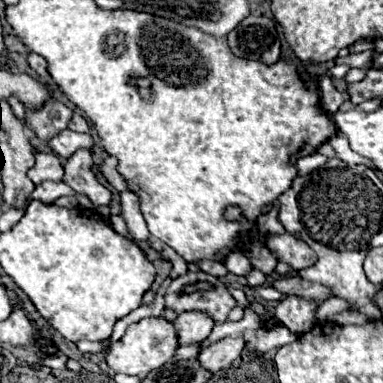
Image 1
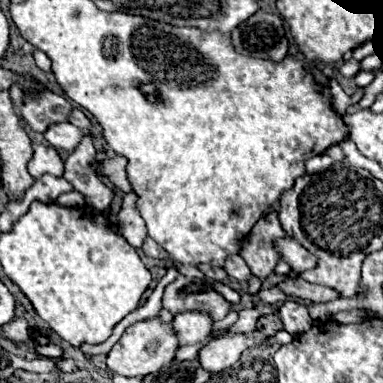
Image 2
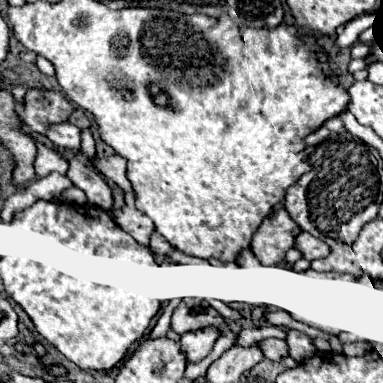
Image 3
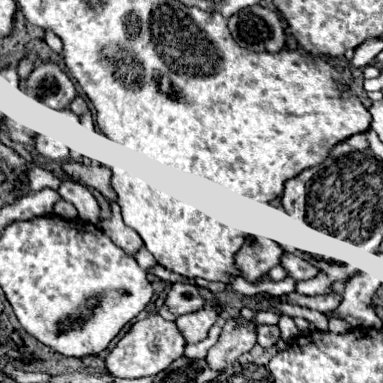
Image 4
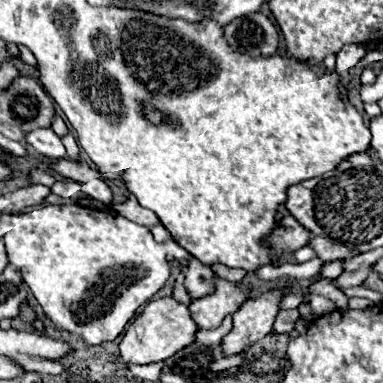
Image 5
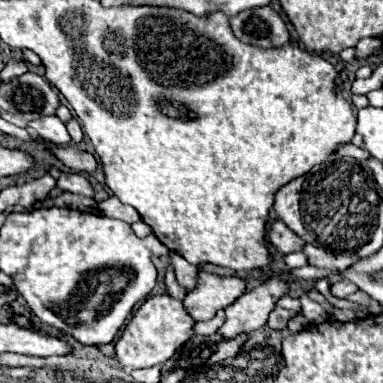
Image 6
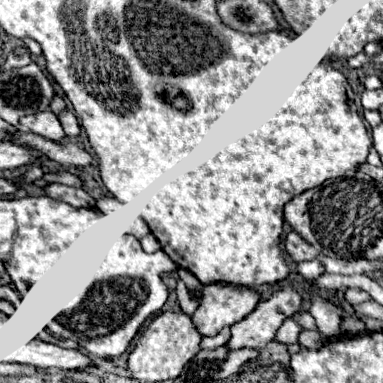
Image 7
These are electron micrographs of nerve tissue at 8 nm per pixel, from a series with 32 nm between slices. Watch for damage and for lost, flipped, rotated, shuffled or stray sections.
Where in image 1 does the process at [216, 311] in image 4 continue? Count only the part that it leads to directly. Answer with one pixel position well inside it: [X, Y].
[195, 326]

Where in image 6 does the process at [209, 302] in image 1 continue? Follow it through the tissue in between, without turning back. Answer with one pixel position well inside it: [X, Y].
[186, 274]

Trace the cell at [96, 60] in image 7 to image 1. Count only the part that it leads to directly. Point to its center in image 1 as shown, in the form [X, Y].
[222, 117]

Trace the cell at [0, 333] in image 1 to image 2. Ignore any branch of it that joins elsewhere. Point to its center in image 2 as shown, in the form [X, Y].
[19, 330]

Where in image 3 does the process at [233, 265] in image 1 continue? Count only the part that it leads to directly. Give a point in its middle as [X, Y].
[248, 261]

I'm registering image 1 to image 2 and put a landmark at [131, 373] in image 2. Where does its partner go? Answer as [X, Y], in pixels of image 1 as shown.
[134, 371]

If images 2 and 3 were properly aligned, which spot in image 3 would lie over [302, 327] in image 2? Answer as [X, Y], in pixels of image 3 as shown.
[306, 356]

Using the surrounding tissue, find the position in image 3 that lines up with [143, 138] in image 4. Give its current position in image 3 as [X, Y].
[148, 153]

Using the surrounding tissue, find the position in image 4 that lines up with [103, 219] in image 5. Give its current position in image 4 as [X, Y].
[88, 238]

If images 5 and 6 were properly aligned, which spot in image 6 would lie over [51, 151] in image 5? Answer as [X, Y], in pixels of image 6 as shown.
[58, 139]

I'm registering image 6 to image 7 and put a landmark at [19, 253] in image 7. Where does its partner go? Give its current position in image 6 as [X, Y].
[34, 271]

